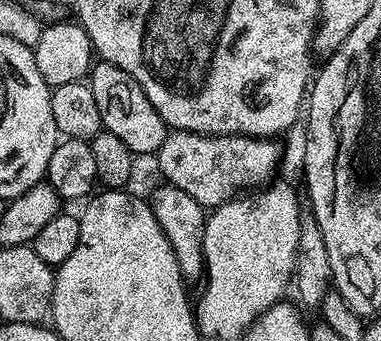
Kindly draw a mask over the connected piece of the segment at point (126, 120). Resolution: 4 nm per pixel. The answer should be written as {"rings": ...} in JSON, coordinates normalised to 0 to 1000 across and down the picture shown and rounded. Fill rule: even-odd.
{"rings":[[[268,176],[236,199],[228,246],[239,255],[239,279],[249,279],[249,305],[260,311],[273,387],[323,408],[352,455],[409,452],[438,399],[438,370],[417,326],[396,314],[396,290],[386,290],[375,255],[365,255],[365,243],[354,243],[333,208]]]}

